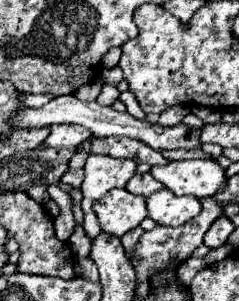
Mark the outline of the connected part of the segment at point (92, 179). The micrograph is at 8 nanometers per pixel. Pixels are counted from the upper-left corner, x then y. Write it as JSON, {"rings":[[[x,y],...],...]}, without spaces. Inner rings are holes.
{"rings":[[[90,155],[84,165],[84,183],[80,187],[84,199],[82,199],[82,211],[84,211],[84,231],[90,239],[96,239],[100,235],[100,225],[96,217],[90,217],[92,201],[98,201],[104,197],[110,189],[110,185],[126,185],[130,177],[136,173],[136,163],[128,159],[114,159],[104,155]]]}

